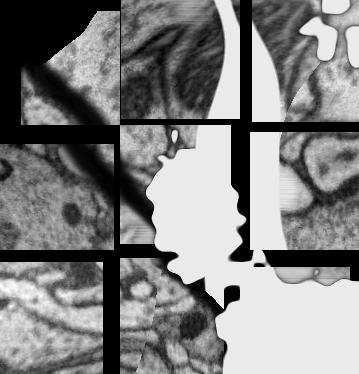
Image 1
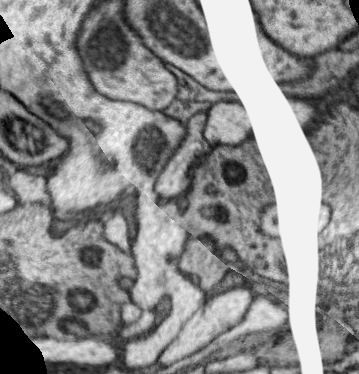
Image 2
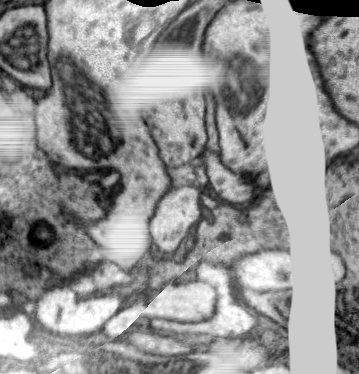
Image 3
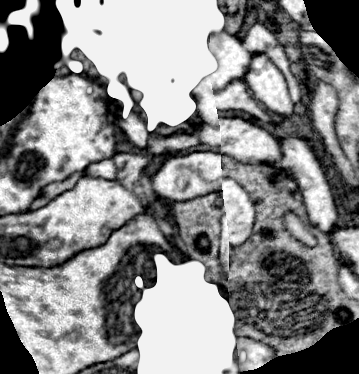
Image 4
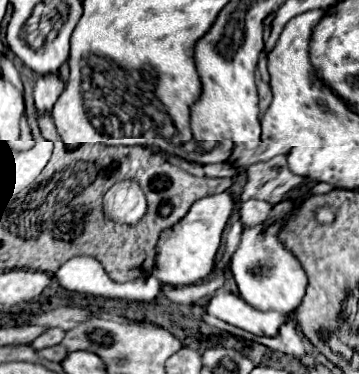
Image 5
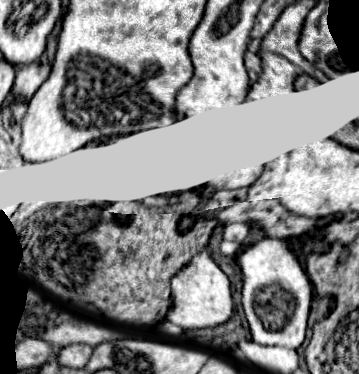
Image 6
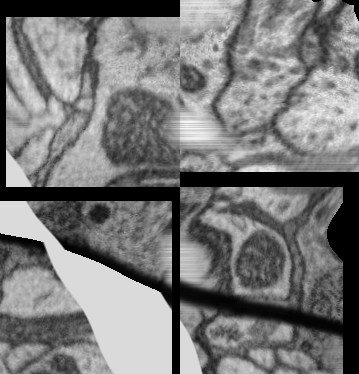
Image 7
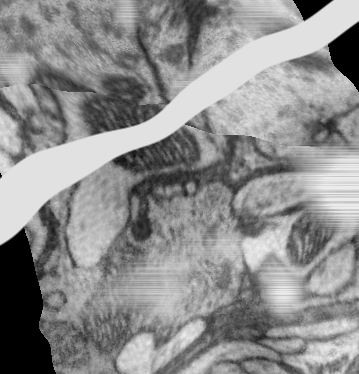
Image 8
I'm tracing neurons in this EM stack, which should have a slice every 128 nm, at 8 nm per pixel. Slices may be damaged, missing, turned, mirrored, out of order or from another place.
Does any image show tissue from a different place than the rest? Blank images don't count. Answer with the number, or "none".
none

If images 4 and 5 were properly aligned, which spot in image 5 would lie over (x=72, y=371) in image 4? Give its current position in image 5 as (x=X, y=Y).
(x=79, y=0)

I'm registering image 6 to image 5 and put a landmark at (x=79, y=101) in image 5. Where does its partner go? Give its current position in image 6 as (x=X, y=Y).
(x=58, y=96)

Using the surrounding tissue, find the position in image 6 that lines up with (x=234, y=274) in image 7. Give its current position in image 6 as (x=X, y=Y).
(x=253, y=324)

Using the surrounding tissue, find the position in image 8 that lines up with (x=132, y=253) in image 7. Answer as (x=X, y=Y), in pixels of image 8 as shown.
(x=187, y=269)

